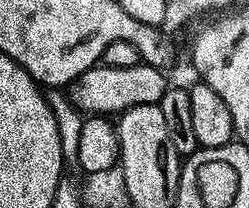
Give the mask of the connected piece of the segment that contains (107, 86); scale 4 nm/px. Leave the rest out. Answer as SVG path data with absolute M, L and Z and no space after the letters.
M137 61L131 68L115 68L98 64L67 87L67 95L73 107L85 116L120 116L133 106L160 104L167 89L166 71L156 70L146 62Z

